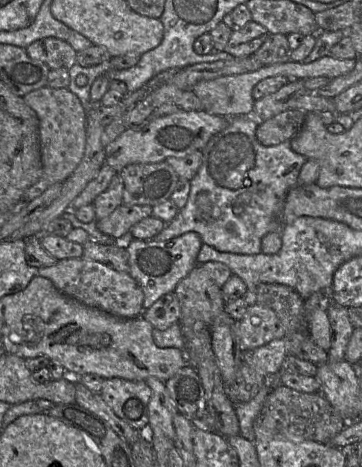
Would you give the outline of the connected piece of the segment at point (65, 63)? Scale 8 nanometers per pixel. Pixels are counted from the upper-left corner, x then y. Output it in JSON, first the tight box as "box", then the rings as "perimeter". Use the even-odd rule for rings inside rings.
{"box":[25,38,77,70],"perimeter":[[[43,38],[31,43],[25,49],[32,59],[44,62],[51,70],[69,69],[76,63],[77,51],[68,41],[59,38]]]}

